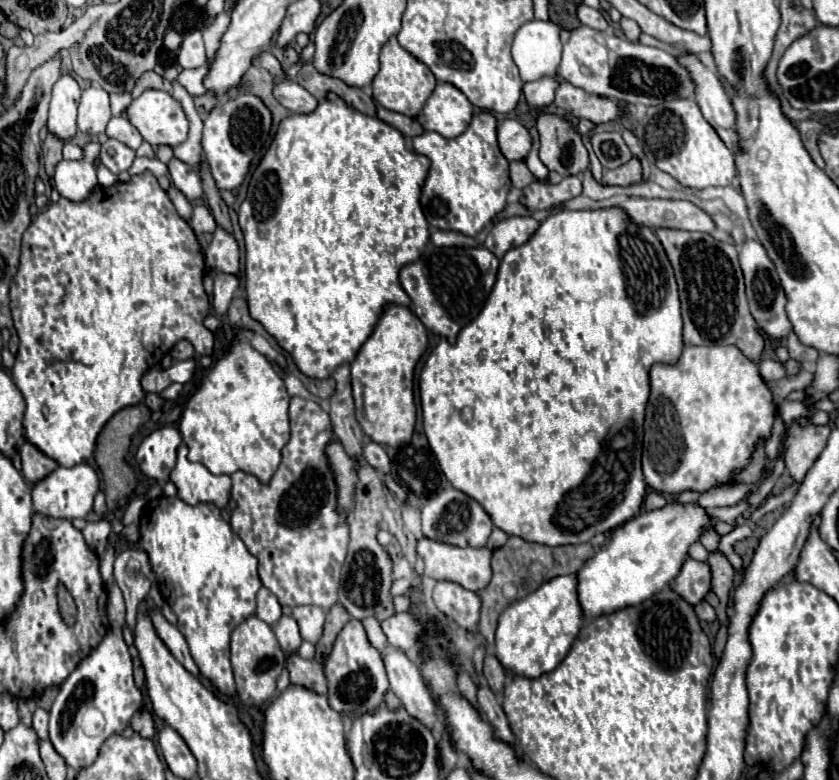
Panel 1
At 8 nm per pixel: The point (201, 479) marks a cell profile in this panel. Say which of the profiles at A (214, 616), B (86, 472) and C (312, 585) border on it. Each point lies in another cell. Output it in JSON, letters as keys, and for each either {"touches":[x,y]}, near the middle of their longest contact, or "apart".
{"A":{"touches":[199,503]},"B":"apart","C":{"touches":[231,485]}}

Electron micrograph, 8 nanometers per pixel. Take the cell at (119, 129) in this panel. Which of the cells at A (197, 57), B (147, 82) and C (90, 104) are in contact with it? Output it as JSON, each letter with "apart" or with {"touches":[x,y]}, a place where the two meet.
{"A":"apart","B":"apart","C":{"touches":[107,125]}}

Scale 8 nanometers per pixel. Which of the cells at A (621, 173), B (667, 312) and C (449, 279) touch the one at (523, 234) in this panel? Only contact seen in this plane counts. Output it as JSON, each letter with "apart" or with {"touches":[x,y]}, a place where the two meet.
{"A":"apart","B":{"touches":[524,242]},"C":{"touches":[490,251]}}

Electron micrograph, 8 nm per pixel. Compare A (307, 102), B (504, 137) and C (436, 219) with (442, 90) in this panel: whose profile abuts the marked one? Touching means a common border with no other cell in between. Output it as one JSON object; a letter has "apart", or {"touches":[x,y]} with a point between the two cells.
{"A":"apart","B":"apart","C":{"touches":[454,136]}}

